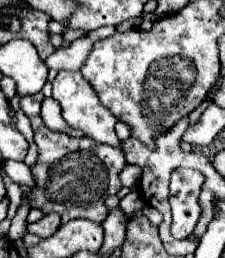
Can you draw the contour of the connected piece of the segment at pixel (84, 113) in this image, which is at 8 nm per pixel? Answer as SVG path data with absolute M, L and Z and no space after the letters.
M61 70L57 74L57 78L53 80L53 98L61 104L61 114L71 128L79 128L79 130L87 132L93 140L123 150L123 144L115 134L115 124L117 124L115 116L111 116L111 112L101 104L93 86L81 76L81 72Z

